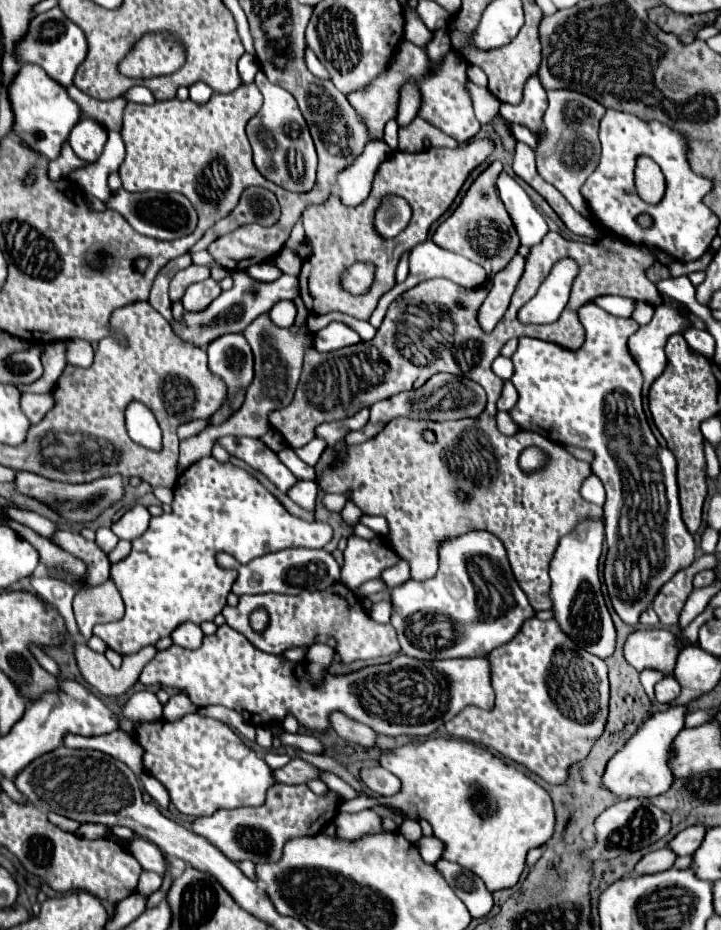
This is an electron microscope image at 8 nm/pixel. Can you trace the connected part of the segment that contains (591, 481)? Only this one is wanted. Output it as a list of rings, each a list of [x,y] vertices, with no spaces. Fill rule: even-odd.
[[[591,474],[583,486],[581,486],[581,496],[587,500],[587,502],[593,502],[593,504],[603,504],[605,502],[605,490],[601,486],[601,482],[595,478],[595,474]]]

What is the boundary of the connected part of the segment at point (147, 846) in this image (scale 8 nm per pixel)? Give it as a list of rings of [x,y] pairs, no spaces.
[[[137,838],[129,844],[129,850],[131,854],[137,858],[137,862],[141,864],[143,870],[149,870],[149,872],[155,872],[159,876],[165,876],[165,870],[167,870],[167,860],[161,852],[161,848],[153,842],[147,842],[143,838]]]

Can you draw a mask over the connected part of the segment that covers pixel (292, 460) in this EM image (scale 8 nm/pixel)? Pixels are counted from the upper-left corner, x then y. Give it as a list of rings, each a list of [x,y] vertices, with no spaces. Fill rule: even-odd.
[[[283,448],[277,456],[283,460],[283,464],[285,464],[299,480],[315,480],[315,478],[317,478],[315,468],[309,466],[309,464],[305,464],[303,460],[299,460],[291,448]]]

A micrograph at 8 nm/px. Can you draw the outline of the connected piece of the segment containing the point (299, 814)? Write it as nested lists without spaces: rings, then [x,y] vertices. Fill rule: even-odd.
[[[277,784],[269,788],[269,794],[263,806],[217,810],[211,816],[195,818],[191,822],[191,830],[203,836],[205,840],[209,840],[213,846],[217,846],[233,862],[243,862],[243,860],[253,860],[255,864],[269,862],[269,860],[279,862],[283,856],[285,842],[321,832],[321,828],[329,824],[335,814],[337,814],[335,792],[329,792],[329,796],[315,796],[307,788],[307,784],[297,784],[297,786]],[[307,822],[309,822],[309,830],[307,830]],[[317,822],[319,822],[319,828],[317,828]]]

